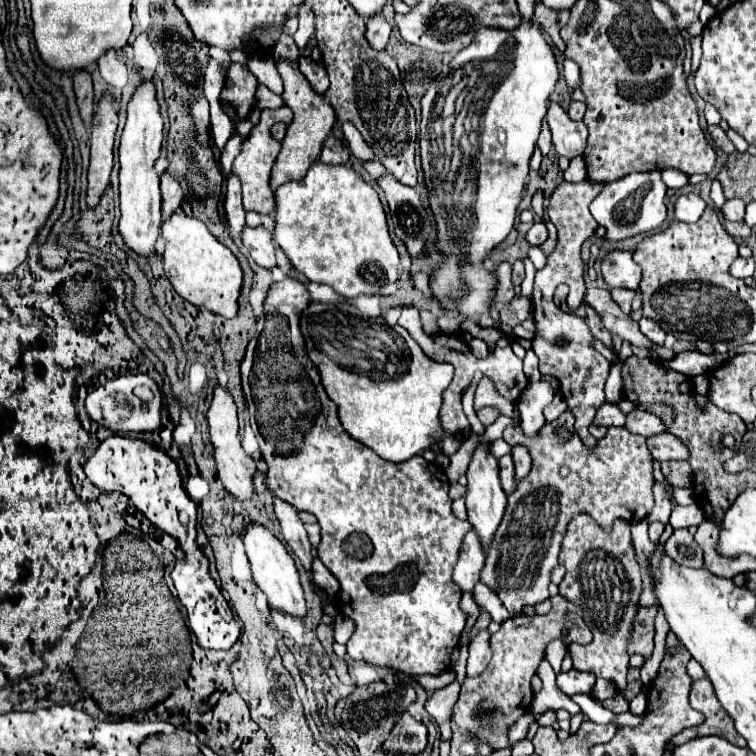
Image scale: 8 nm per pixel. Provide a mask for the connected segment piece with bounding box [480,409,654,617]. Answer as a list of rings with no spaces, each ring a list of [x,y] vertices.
[[[566,409],[554,423],[544,425],[536,437],[528,437],[518,429],[520,425],[508,425],[504,429],[504,439],[514,447],[518,443],[526,443],[530,455],[532,455],[532,469],[530,473],[516,485],[516,491],[508,495],[508,507],[502,517],[502,523],[498,525],[492,543],[488,547],[488,559],[486,567],[482,569],[480,581],[488,585],[511,613],[511,617],[520,615],[524,605],[536,605],[544,599],[548,599],[548,585],[550,585],[550,573],[558,565],[558,555],[562,549],[562,539],[566,533],[568,523],[580,515],[590,515],[606,533],[612,531],[614,521],[624,519],[628,523],[642,521],[654,507],[654,495],[652,495],[652,455],[646,447],[646,439],[640,435],[630,433],[624,427],[608,427],[608,431],[600,441],[596,441],[594,447],[586,447],[578,433],[574,431],[574,415],[570,409]]]

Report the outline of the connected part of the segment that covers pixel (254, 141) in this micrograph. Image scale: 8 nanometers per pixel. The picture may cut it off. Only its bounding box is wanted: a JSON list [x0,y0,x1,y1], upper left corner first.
[232,105,292,215]

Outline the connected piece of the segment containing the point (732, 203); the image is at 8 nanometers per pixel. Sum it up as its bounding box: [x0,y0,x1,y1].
[722,199,744,221]

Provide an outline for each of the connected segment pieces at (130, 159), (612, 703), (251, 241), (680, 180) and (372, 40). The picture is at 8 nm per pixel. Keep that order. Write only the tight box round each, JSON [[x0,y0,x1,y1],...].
[[118,79,164,257],[602,697,628,713],[242,227,276,269],[662,171,688,189],[366,13,392,51]]

